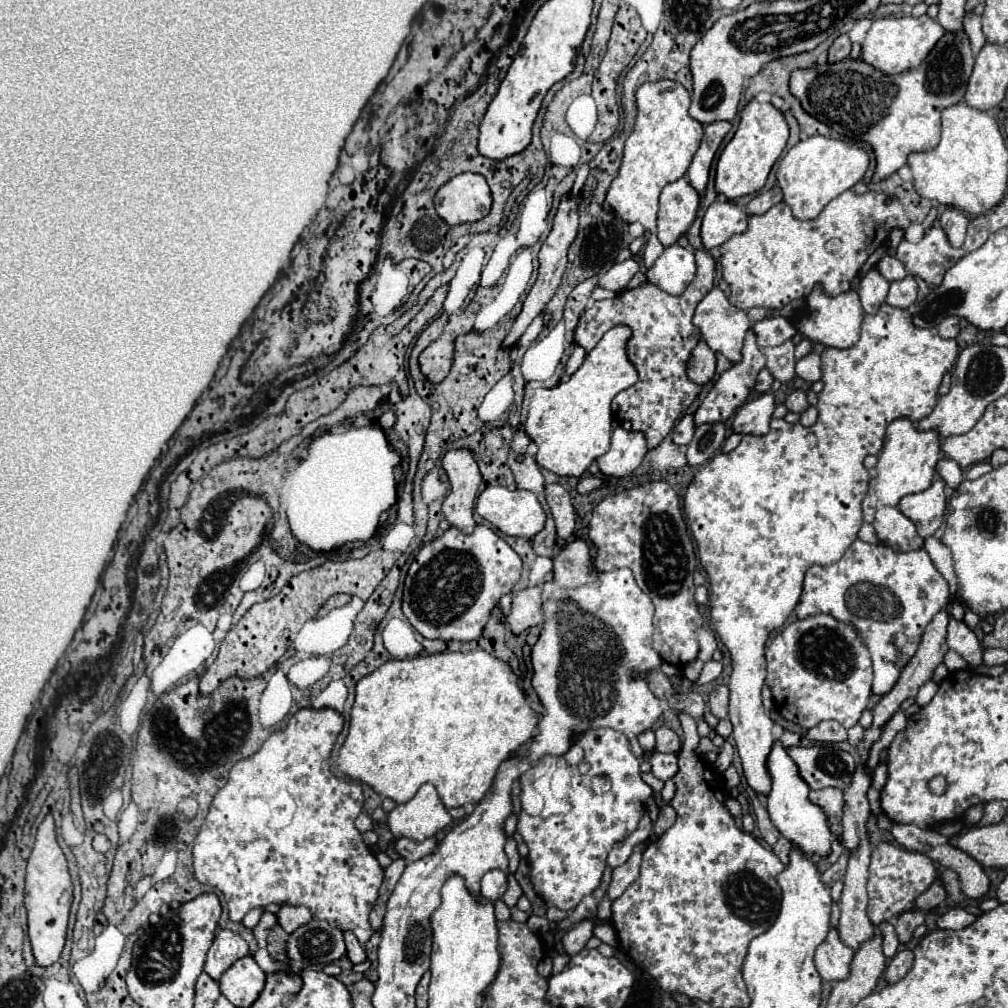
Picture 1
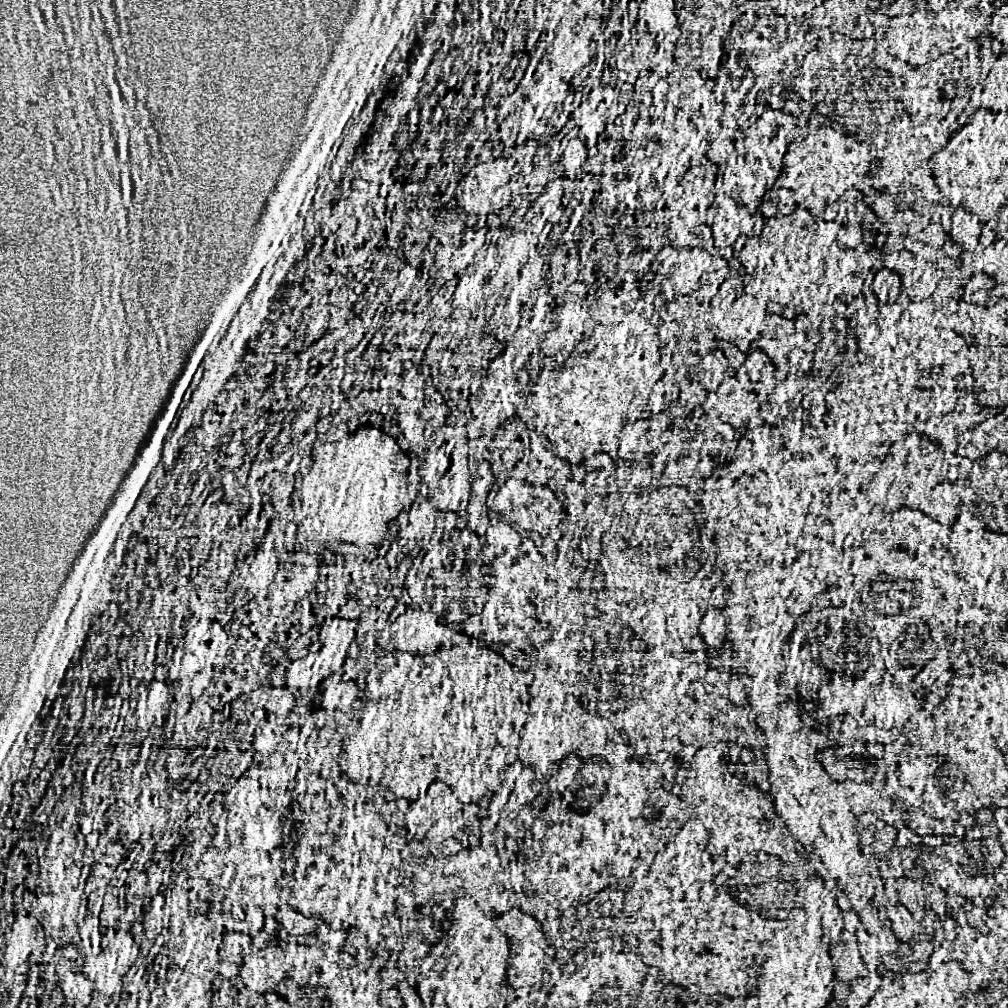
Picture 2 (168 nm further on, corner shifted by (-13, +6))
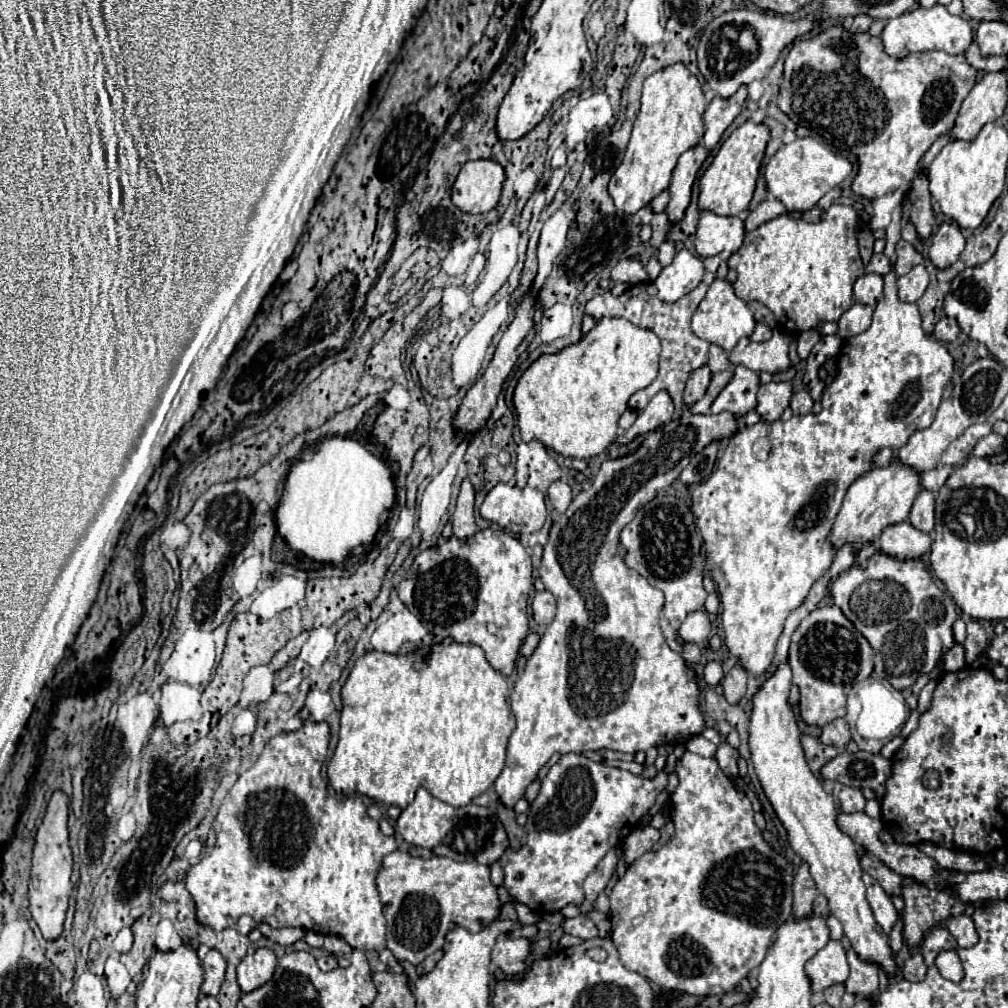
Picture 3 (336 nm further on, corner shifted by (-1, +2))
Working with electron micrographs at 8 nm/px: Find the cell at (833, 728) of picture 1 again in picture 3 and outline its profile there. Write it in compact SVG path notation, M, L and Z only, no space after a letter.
M837 718L833 722L829 722L825 728L823 728L823 734L821 734L821 742L823 744L831 744L831 746L847 746L847 742L851 740L851 732L847 728L847 722L843 718Z

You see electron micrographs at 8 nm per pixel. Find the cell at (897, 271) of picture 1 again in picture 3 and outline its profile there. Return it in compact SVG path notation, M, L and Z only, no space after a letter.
M873 254L869 264L865 266L865 272L875 272L875 274L887 274L891 270L889 266L889 258L885 254Z

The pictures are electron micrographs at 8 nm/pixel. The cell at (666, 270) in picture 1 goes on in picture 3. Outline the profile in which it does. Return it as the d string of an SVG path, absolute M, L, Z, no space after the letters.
M683 248L681 252L677 252L675 260L661 270L653 284L657 286L659 290L657 296L663 302L677 302L681 296L699 286L703 274L705 274L703 262Z

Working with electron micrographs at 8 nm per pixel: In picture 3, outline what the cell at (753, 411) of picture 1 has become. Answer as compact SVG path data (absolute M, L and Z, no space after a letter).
M769 382L763 384L757 392L757 412L761 414L763 420L779 420L783 410L789 406L791 400L791 392L793 392L793 384L791 382Z

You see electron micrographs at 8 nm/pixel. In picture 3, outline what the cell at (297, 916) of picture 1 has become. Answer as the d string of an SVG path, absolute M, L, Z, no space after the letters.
M259 924L257 930L259 930L265 938L269 938L269 940L273 940L273 942L277 942L277 944L283 944L283 946L295 944L297 940L301 940L301 938L305 936L305 930L303 930L303 928L279 928L279 930L275 930L275 928L271 928L269 924Z

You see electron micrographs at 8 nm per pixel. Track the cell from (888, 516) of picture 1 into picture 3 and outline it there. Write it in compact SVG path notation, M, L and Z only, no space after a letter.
M901 522L883 530L879 548L897 560L911 560L929 552L931 542L929 534L913 528L909 522Z

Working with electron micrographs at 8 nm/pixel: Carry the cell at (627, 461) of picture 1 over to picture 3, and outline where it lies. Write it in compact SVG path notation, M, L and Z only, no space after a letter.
M659 392L647 404L647 408L637 416L635 424L623 436L617 436L617 442L627 444L641 432L651 432L651 430L667 424L671 418L673 418L673 400L671 400L669 392Z

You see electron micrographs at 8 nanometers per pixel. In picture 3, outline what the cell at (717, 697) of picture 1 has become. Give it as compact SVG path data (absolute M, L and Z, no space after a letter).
M735 664L723 678L721 682L723 686L723 696L727 698L727 702L737 704L747 690L747 670L741 664Z

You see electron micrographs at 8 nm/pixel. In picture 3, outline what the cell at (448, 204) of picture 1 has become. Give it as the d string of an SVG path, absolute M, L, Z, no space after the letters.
M471 160L461 168L453 184L453 204L469 214L489 212L499 202L503 180L505 170L499 162Z

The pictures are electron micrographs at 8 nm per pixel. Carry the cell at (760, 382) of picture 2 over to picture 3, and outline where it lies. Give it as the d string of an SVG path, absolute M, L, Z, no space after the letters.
M737 366L731 382L713 400L711 412L719 414L723 410L729 410L737 418L741 418L757 406L757 400L755 400L757 390L759 390L759 376L745 366Z

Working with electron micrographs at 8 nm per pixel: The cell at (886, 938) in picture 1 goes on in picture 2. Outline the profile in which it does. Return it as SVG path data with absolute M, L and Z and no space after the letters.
M889 904L889 924L893 930L893 936L899 942L909 942L913 936L913 920L907 914L907 910L899 904Z

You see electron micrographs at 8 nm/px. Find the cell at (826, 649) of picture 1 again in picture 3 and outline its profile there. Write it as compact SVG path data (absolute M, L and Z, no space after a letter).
M821 606L813 610L791 636L789 664L793 668L793 684L801 690L801 718L813 726L825 726L831 720L845 716L847 692L857 682L871 676L873 648L865 636L855 630L839 606Z

